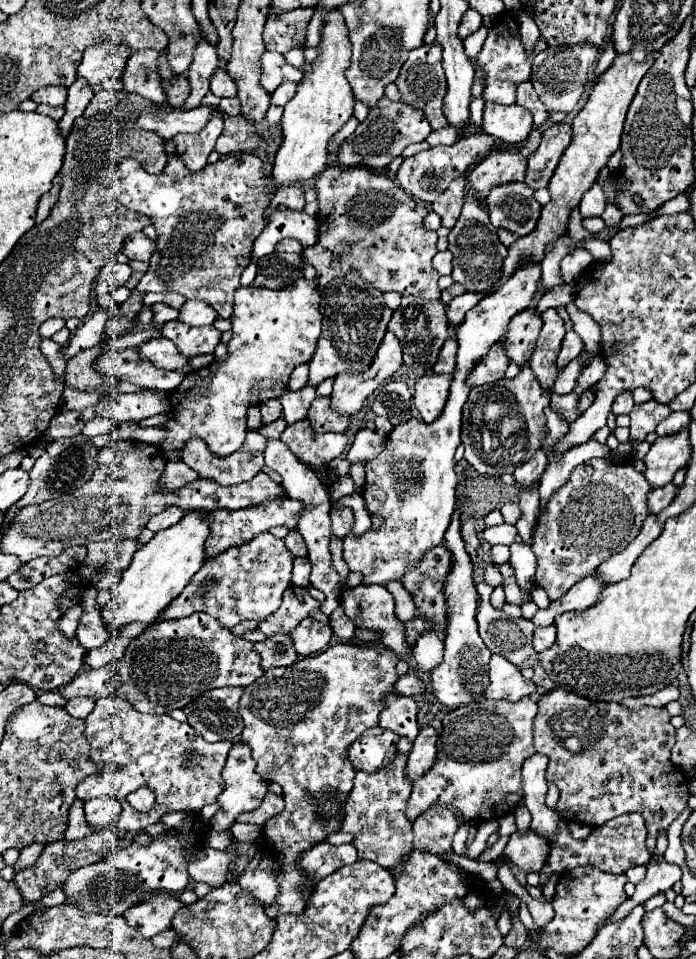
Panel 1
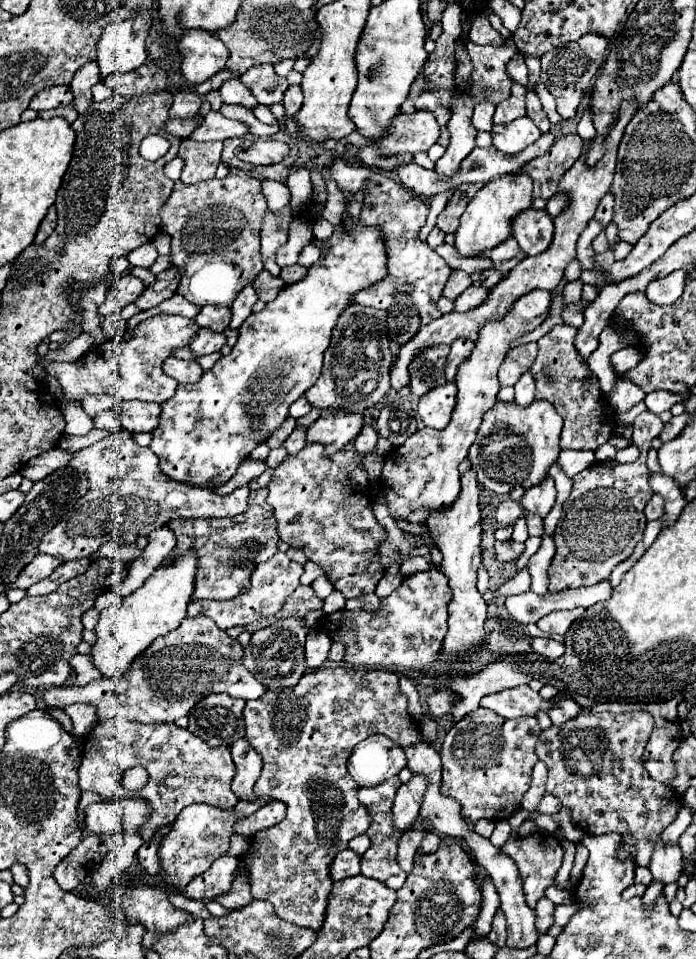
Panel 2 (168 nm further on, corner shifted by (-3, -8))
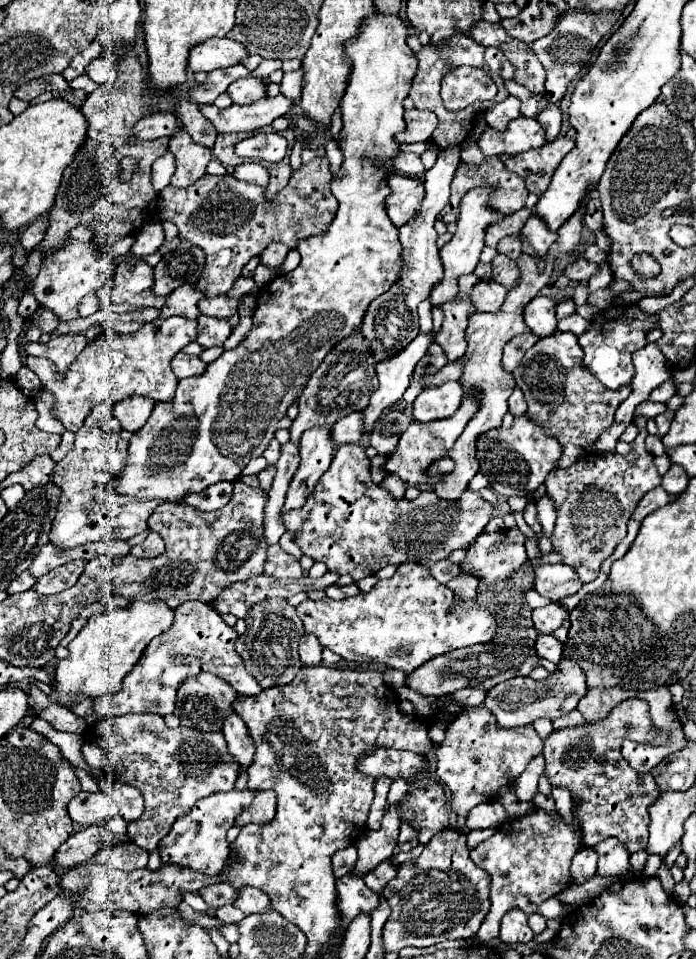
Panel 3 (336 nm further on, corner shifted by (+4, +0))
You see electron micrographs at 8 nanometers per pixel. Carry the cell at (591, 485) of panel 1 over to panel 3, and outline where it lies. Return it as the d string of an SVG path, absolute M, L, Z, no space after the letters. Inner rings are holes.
M636 417L634 425L640 433L628 455L610 453L602 457L600 453L588 453L572 467L554 469L544 481L558 515L552 533L554 551L562 555L564 565L576 569L582 583L590 583L598 577L602 561L610 557L616 545L626 537L626 523L632 517L640 497L658 487L662 479L644 445L648 435L646 417Z

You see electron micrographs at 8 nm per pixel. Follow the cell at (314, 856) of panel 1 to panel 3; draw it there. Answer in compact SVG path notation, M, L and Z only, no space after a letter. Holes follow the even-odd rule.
M348 845L340 851L336 851L332 855L332 869L334 869L334 877L342 877L346 873L350 873L356 865L356 859L358 859L358 853L356 853L356 847L354 845Z

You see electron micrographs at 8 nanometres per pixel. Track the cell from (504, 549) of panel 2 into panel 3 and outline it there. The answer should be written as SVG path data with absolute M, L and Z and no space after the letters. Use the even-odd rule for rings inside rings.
M502 529L496 533L482 533L474 547L468 549L464 563L460 569L468 573L478 571L482 579L494 583L508 577L522 563L526 563L528 555L524 549L524 533L520 529Z

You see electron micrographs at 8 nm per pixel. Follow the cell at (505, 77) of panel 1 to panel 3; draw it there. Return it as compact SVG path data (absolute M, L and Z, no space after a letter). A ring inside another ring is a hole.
M510 95L510 97L506 97L506 101L500 101L492 109L488 109L484 113L484 119L488 121L490 127L502 131L502 129L506 129L508 121L516 119L518 115L520 115L520 99Z

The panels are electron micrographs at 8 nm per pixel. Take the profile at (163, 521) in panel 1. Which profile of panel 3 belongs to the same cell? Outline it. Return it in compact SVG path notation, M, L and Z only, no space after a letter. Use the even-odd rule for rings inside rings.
M150 531L148 537L144 539L144 543L132 547L130 553L132 553L134 557L158 557L162 551L164 551L164 541L162 541L162 537L160 537L158 533Z

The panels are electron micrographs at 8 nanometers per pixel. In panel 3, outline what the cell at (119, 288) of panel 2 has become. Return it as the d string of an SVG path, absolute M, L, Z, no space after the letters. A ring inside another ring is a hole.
M126 257L116 265L112 279L98 291L98 307L128 313L144 307L162 307L164 297L152 293L152 267L140 257Z

